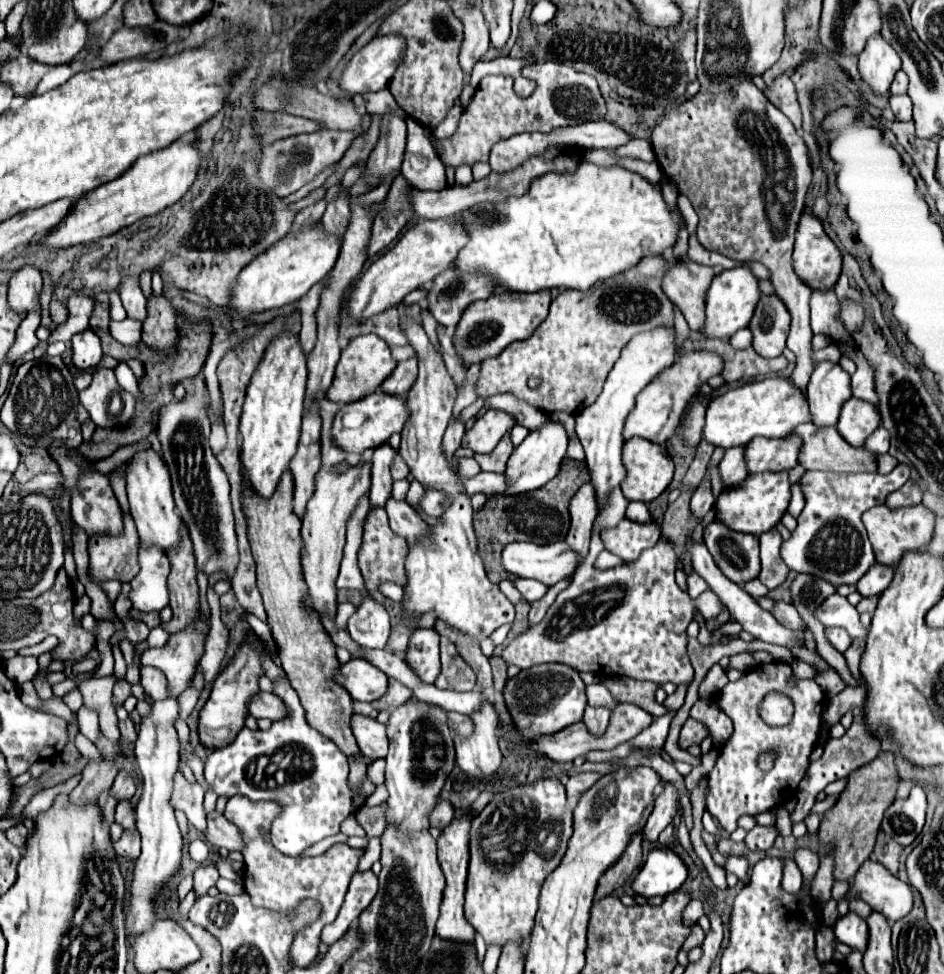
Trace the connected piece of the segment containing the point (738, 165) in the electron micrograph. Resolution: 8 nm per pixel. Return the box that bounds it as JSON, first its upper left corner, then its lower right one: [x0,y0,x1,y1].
[652,80,816,392]

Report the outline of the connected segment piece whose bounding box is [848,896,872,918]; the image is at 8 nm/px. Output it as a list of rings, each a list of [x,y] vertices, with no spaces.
[[[854,896],[854,898],[850,898],[850,900],[848,900],[848,904],[850,904],[850,912],[854,912],[854,914],[860,914],[862,918],[866,918],[866,916],[872,912],[872,908],[870,908],[866,902],[862,902],[862,900],[856,900],[856,896]]]

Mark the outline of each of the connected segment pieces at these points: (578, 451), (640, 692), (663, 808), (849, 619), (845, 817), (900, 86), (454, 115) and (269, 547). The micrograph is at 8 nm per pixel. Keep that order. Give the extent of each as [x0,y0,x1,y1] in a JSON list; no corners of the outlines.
[[566,434,585,461],[602,676,670,718],[642,784,678,842],[816,594,868,638],[818,752,896,882],[890,70,908,96],[434,106,462,140],[244,472,360,758]]

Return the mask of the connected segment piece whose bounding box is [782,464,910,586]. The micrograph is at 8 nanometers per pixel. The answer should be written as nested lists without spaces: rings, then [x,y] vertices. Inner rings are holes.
[[[898,464],[890,474],[880,472],[818,472],[810,470],[802,478],[806,506],[798,516],[798,526],[790,540],[782,544],[782,560],[798,574],[812,574],[824,578],[834,586],[856,584],[872,564],[874,552],[868,542],[862,514],[886,502],[886,496],[902,488],[910,478],[910,466]]]

